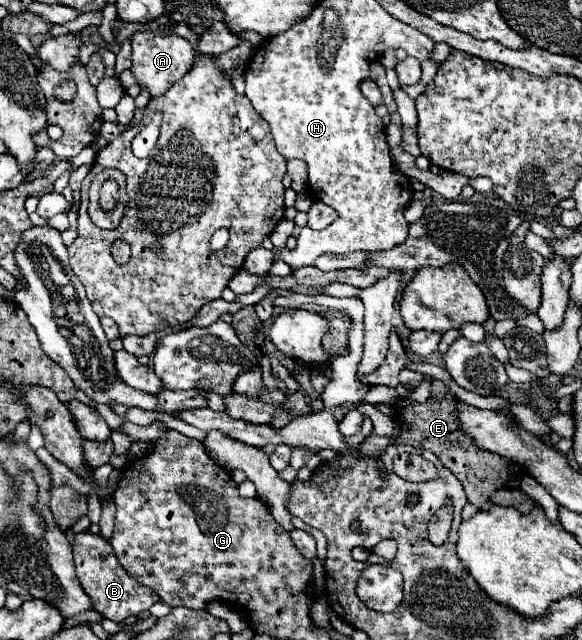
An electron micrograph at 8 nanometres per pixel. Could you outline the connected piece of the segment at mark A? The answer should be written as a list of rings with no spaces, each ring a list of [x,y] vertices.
[[[135,32],[131,36],[131,50],[133,50],[133,66],[131,72],[141,88],[147,88],[151,98],[159,98],[167,92],[169,86],[173,86],[177,80],[181,80],[191,66],[195,64],[195,50],[191,44],[177,36],[177,34],[161,34],[161,32]]]

